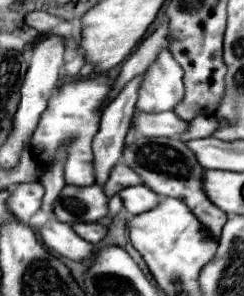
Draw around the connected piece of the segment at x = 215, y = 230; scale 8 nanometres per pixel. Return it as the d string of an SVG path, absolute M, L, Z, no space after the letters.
M139 136L133 148L123 150L123 162L143 178L145 186L155 190L159 196L171 196L171 198L183 200L191 208L191 212L201 220L201 224L215 238L221 236L221 228L227 222L227 214L207 198L207 194L203 190L205 168L199 166L195 154L187 148L185 142L181 142L177 138L145 138L145 136Z

